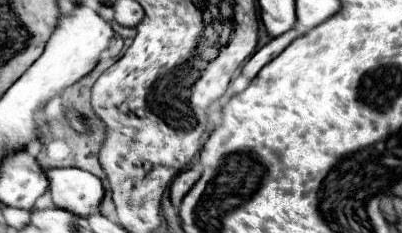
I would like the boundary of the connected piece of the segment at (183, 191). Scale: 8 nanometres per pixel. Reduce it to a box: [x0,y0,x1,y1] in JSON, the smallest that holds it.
[171,169,201,207]

